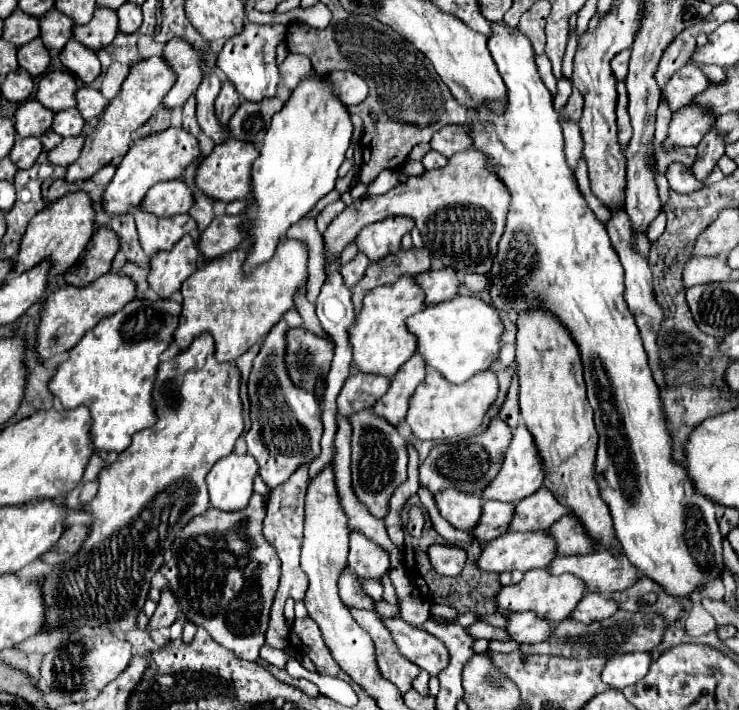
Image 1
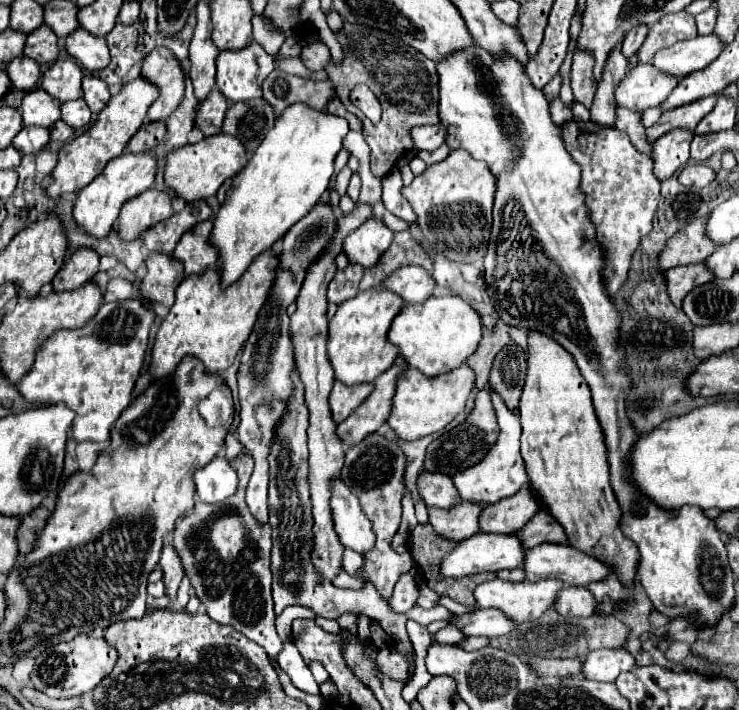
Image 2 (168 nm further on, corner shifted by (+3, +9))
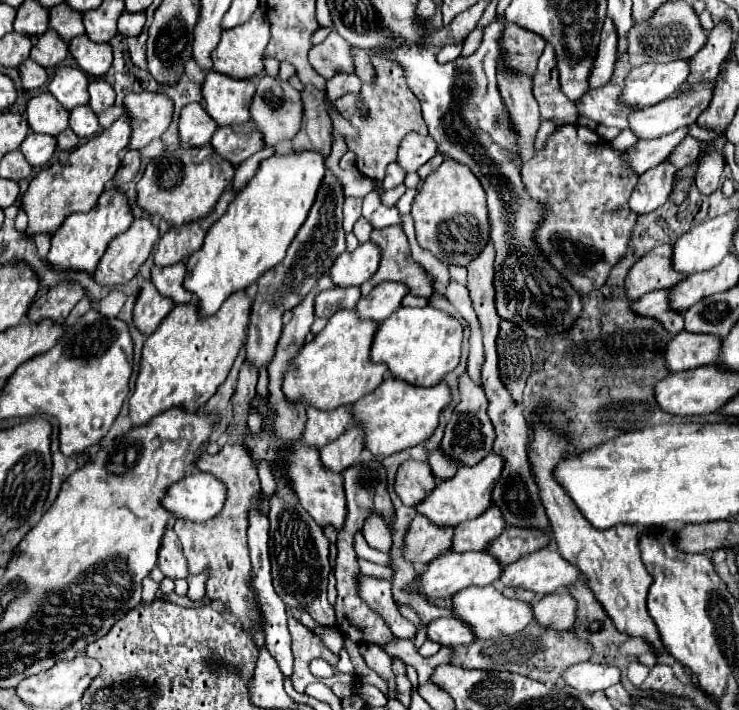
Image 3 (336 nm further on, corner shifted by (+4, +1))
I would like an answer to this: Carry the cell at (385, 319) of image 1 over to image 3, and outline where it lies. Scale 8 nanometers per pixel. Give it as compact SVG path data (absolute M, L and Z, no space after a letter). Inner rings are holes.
M338 310L328 320L326 328L316 334L312 342L304 344L290 360L282 376L282 392L286 400L318 410L334 410L376 390L386 372L386 366L368 362L368 348L372 346L376 326L376 322L360 322L352 310Z

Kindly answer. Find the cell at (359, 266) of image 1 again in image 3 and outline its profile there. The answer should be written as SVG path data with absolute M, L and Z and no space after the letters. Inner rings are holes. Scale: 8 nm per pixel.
M332 288L316 296L314 312L318 318L330 318L340 308L352 308L360 300L360 290L356 288Z

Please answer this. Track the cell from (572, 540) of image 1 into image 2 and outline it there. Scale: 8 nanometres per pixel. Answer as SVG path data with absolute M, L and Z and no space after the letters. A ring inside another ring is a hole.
M539 510L539 514L535 514L529 520L529 524L525 524L523 530L519 530L515 534L521 538L521 544L525 548L533 548L543 542L553 542L553 544L567 542L567 534L565 534L563 526L547 510Z

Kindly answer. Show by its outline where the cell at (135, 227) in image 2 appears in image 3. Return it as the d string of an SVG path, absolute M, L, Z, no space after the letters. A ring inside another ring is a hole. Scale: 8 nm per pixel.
M148 218L134 220L124 234L116 236L110 242L106 254L102 256L94 272L94 280L100 286L126 284L138 274L140 266L150 256L156 240L158 240L158 228L154 228Z

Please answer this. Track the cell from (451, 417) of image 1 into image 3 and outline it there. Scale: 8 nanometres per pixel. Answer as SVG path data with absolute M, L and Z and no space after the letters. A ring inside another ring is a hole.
M386 378L372 394L352 404L352 420L364 432L364 448L376 458L386 458L428 440L436 430L438 416L450 398L450 388L444 382L432 388L418 388L394 378Z

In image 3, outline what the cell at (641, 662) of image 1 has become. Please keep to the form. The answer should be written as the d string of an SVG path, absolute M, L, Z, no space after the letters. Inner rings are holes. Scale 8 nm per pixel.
M580 662L570 666L562 674L564 682L576 690L582 692L596 692L606 690L608 686L614 686L620 682L620 670L616 666L606 664L594 664L594 662Z

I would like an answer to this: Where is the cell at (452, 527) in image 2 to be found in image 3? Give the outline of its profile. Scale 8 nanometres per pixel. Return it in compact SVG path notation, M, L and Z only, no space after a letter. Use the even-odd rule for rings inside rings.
M416 514L404 536L402 552L406 562L418 566L428 564L432 558L446 552L448 546L452 546L452 528L432 526L426 518Z

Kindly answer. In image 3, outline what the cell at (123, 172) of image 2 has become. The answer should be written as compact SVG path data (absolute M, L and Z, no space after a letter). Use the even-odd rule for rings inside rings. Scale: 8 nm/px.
M108 188L108 190L104 190L100 200L96 202L96 206L88 214L78 212L78 214L70 214L64 220L60 230L52 236L52 248L46 256L46 262L54 270L62 270L62 272L72 270L72 272L92 274L96 270L102 254L106 252L110 240L114 240L118 234L126 232L130 224L132 224L132 214L130 214L130 206L126 202L124 192Z

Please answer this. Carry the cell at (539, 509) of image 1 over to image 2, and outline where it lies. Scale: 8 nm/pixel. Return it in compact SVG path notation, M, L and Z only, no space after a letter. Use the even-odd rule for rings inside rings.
M521 488L515 496L503 498L497 504L483 508L479 526L481 532L495 534L513 534L519 532L541 508L537 496L529 488Z

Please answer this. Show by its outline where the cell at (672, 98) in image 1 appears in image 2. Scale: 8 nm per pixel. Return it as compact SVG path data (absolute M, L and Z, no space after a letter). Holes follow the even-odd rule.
M637 64L617 86L615 100L619 106L631 110L661 106L679 82L681 78L675 78L653 64Z

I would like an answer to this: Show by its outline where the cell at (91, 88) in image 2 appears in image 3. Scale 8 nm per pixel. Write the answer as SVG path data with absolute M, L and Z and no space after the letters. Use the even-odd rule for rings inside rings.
M92 80L90 86L88 86L88 92L90 92L90 108L100 114L104 112L106 108L110 108L114 104L114 98L116 98L116 92L114 88L106 82L106 80Z

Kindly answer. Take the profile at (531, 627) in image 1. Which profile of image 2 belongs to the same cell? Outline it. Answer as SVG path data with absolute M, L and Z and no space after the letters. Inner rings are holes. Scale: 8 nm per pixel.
M497 608L457 616L451 624L455 624L467 636L505 636L517 628L517 622Z

